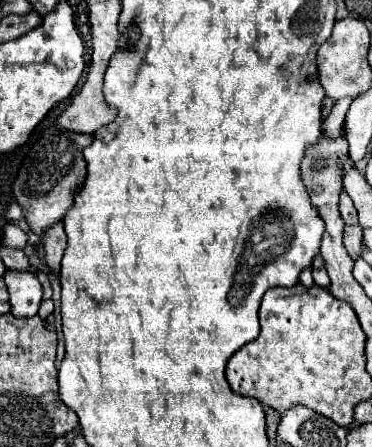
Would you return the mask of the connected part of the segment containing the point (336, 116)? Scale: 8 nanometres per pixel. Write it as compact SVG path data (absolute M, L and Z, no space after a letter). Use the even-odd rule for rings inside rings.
M338 100L330 114L324 118L322 122L322 132L326 138L338 138L338 134L342 132L342 124L344 124L344 116L346 116L346 110L348 106L352 104L352 100Z

